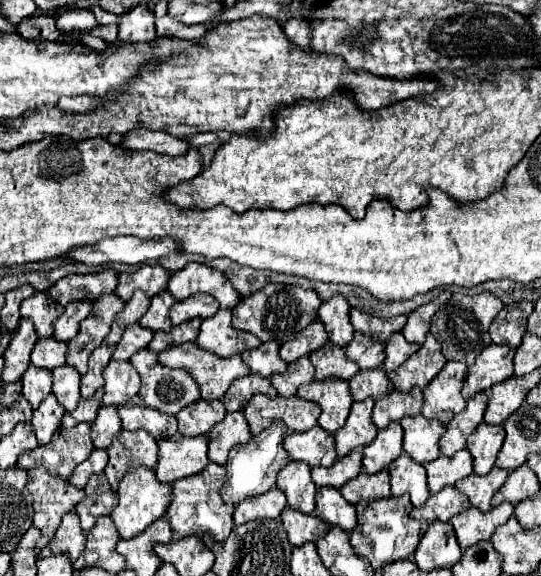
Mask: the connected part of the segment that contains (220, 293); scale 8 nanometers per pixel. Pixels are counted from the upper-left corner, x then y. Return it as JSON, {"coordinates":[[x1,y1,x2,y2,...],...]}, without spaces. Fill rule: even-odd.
{"coordinates":[[190,262,182,270,172,272,168,280,168,292,176,300,186,300,196,292,208,292,220,302,222,308,234,308,240,300,240,294,222,272,198,262]]}

